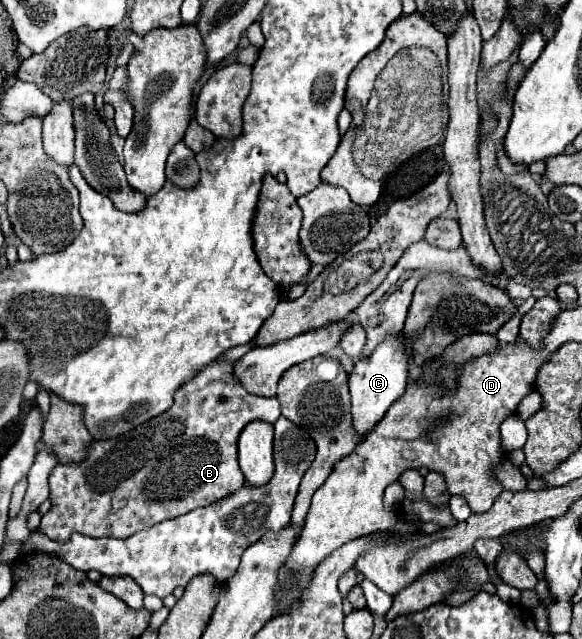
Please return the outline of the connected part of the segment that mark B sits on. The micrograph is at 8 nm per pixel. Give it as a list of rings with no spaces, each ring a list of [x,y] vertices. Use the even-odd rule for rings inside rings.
[[[215,361],[207,365],[191,381],[187,381],[185,387],[177,389],[175,403],[165,413],[131,429],[129,433],[93,441],[81,463],[57,465],[49,475],[51,509],[41,517],[37,531],[57,543],[67,543],[73,533],[83,533],[87,537],[127,539],[141,529],[149,529],[161,521],[185,515],[241,489],[245,485],[245,475],[237,465],[237,437],[241,429],[255,419],[275,423],[281,415],[281,407],[275,397],[267,399],[247,393],[231,375],[231,369],[233,363]]]

